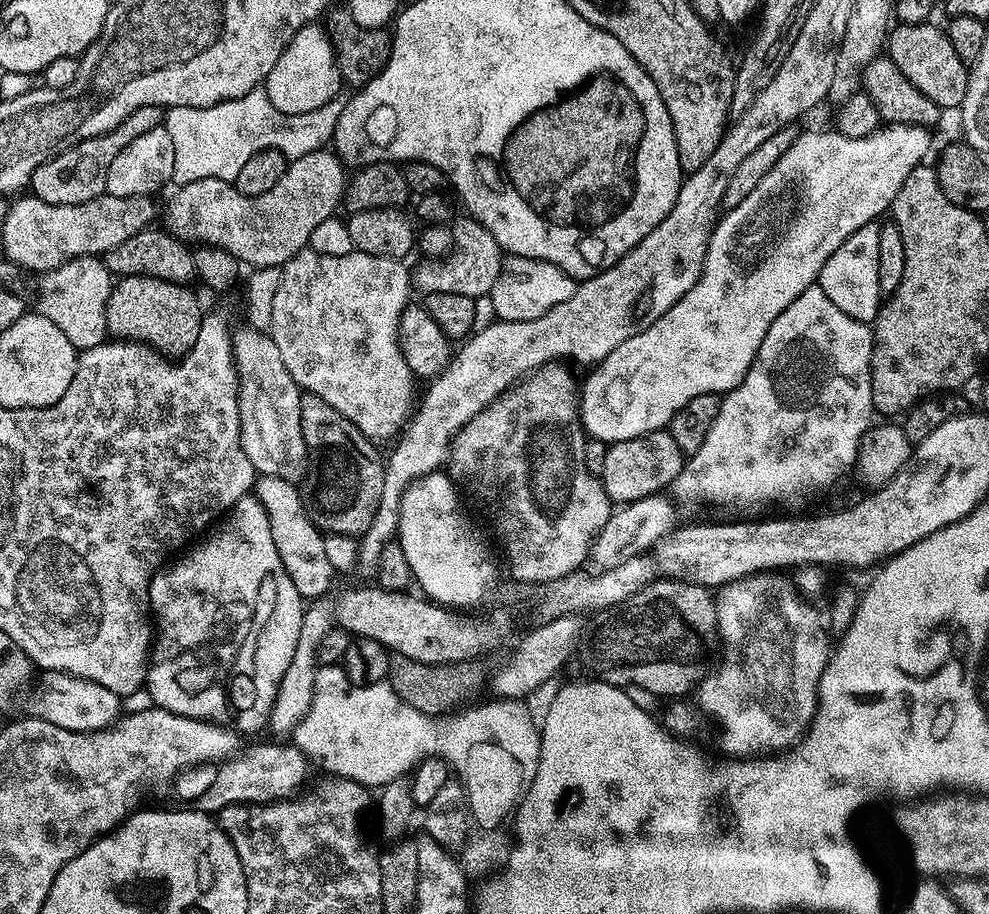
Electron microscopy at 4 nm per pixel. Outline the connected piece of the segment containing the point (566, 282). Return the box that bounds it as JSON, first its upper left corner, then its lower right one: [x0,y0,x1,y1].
[490,255,577,322]

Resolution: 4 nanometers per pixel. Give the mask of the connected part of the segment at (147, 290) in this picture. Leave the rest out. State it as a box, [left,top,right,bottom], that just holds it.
[106,276,206,358]

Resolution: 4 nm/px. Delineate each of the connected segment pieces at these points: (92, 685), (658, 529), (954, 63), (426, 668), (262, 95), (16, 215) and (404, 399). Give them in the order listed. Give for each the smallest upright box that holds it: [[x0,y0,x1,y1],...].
[[31,671,121,733],[591,495,678,570],[886,23,969,110],[387,652,484,718],[162,87,348,185],[2,194,156,274],[270,247,414,442]]

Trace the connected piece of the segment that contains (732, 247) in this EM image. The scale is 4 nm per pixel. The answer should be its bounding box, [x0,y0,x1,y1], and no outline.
[578,124,929,446]

